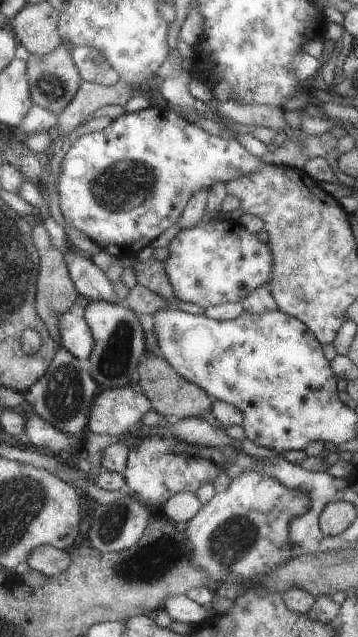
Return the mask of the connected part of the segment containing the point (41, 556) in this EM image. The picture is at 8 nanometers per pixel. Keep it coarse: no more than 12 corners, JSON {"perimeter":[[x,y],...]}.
{"perimeter":[[43,545],[26,562],[47,577],[70,567],[71,552]]}

